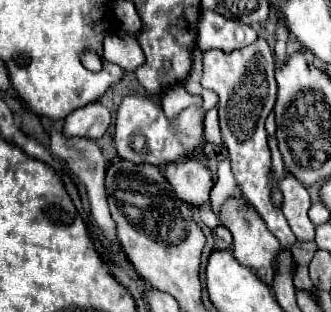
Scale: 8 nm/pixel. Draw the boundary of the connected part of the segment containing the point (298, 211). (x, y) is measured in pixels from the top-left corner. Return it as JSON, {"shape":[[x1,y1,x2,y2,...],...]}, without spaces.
{"shape":[[281,179,279,187,283,193,281,211,283,211,291,231,295,233,297,241,313,241,315,225,307,217,307,211,311,207,307,189,297,179]]}

